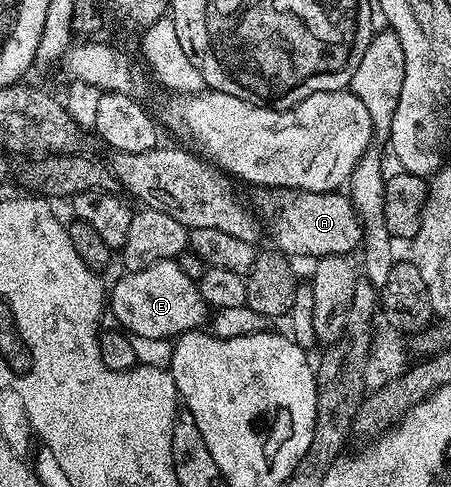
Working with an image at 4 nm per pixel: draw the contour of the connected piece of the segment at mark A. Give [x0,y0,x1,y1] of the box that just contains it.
[251,187,363,258]

